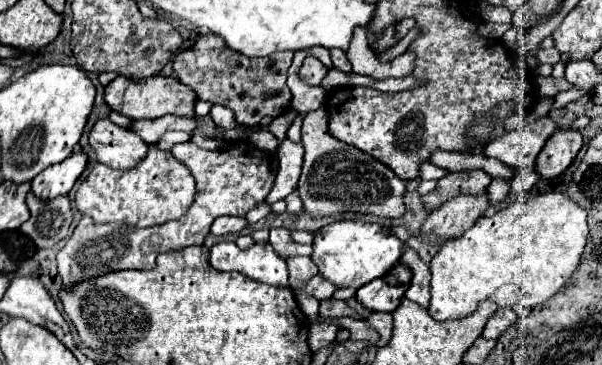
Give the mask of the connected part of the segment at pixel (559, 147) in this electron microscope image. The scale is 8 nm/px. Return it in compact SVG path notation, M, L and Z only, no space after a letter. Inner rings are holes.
M557 130L553 138L545 144L545 150L537 156L537 174L541 180L553 180L561 176L571 162L575 160L577 152L583 146L583 136L577 130Z

